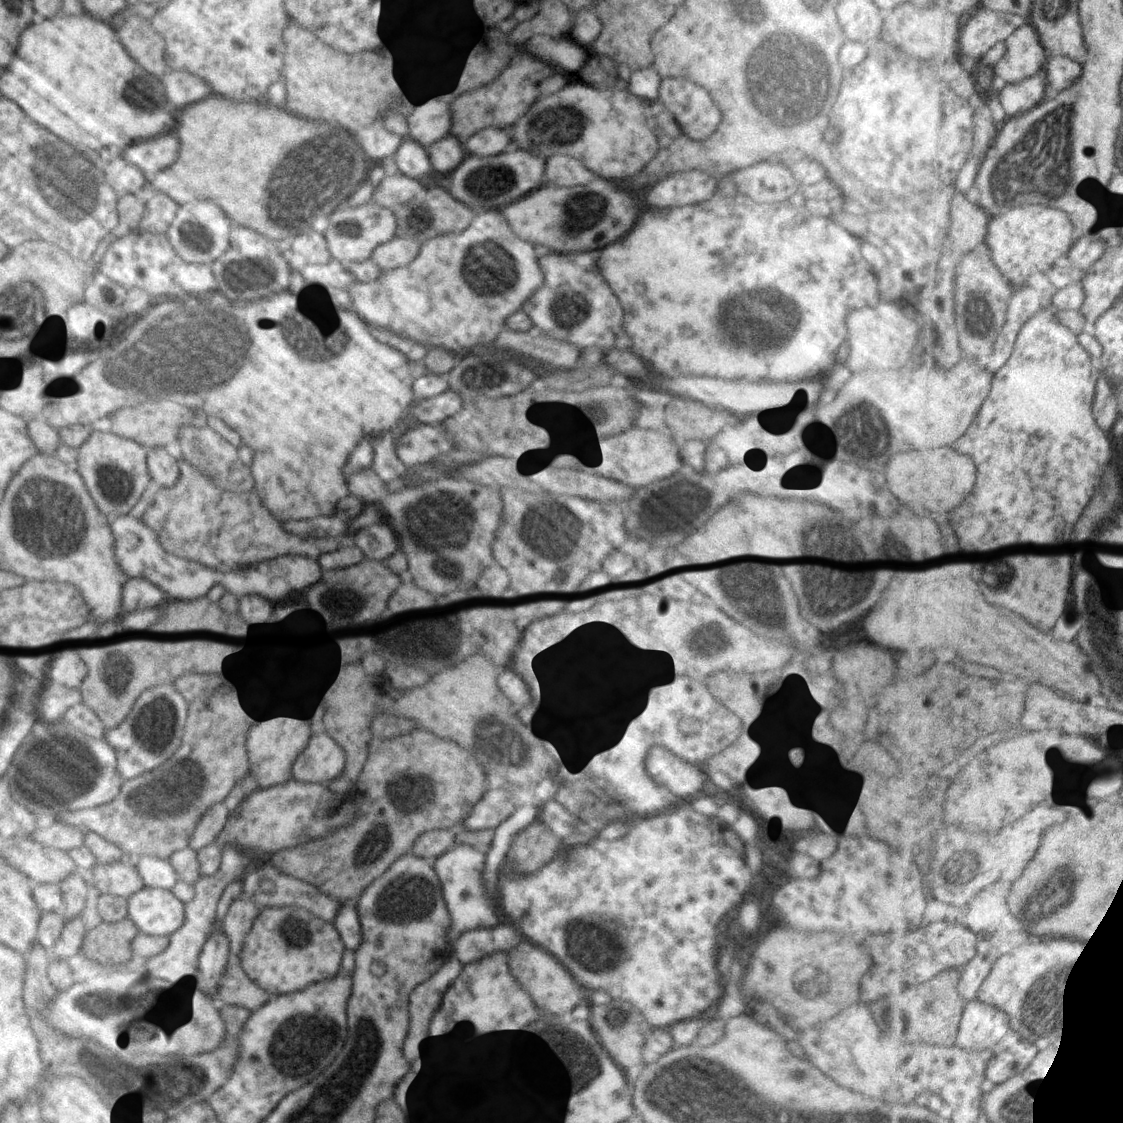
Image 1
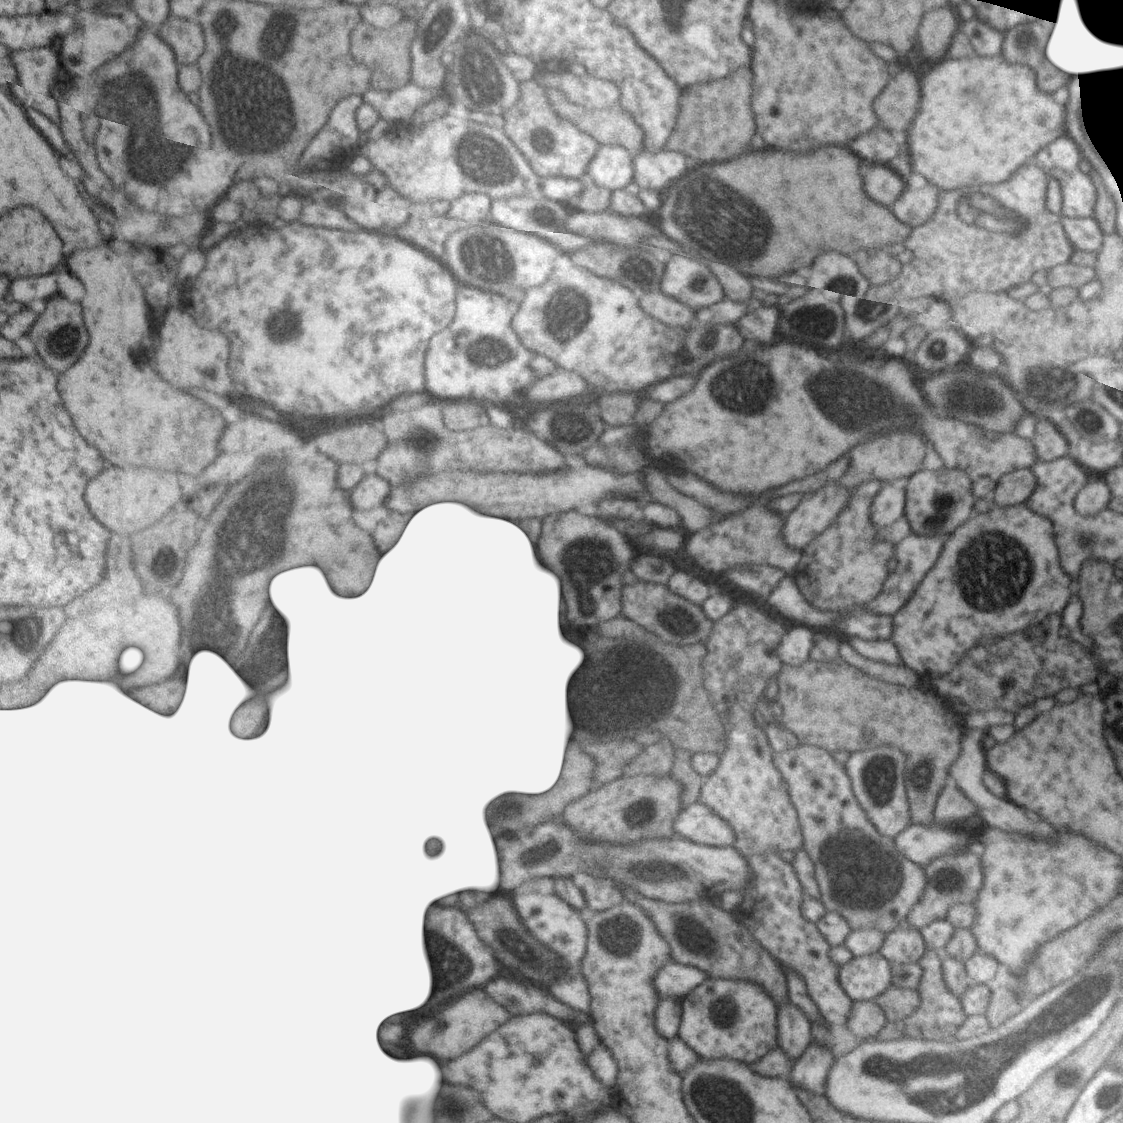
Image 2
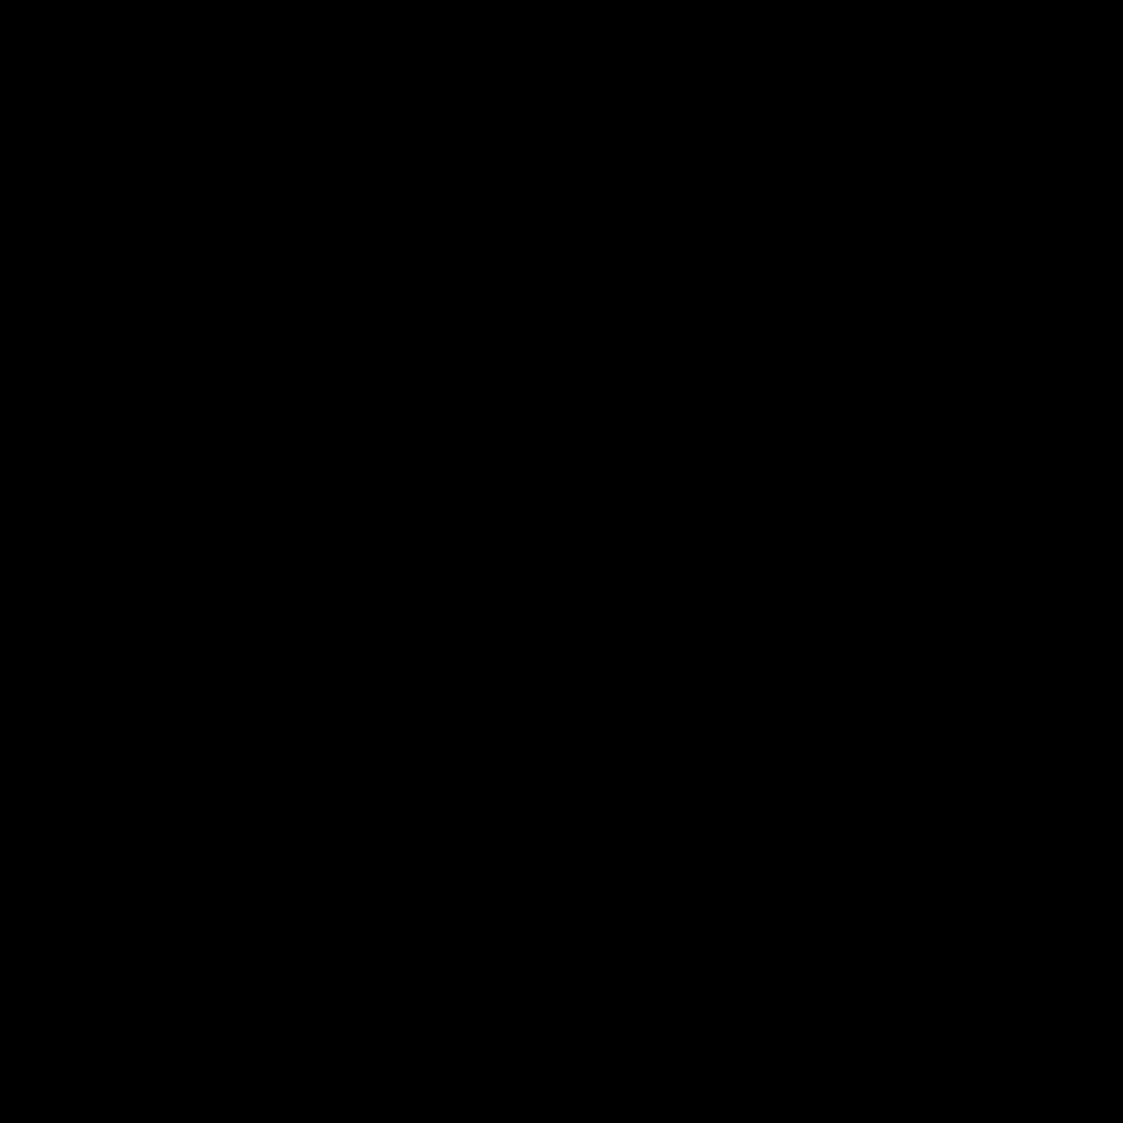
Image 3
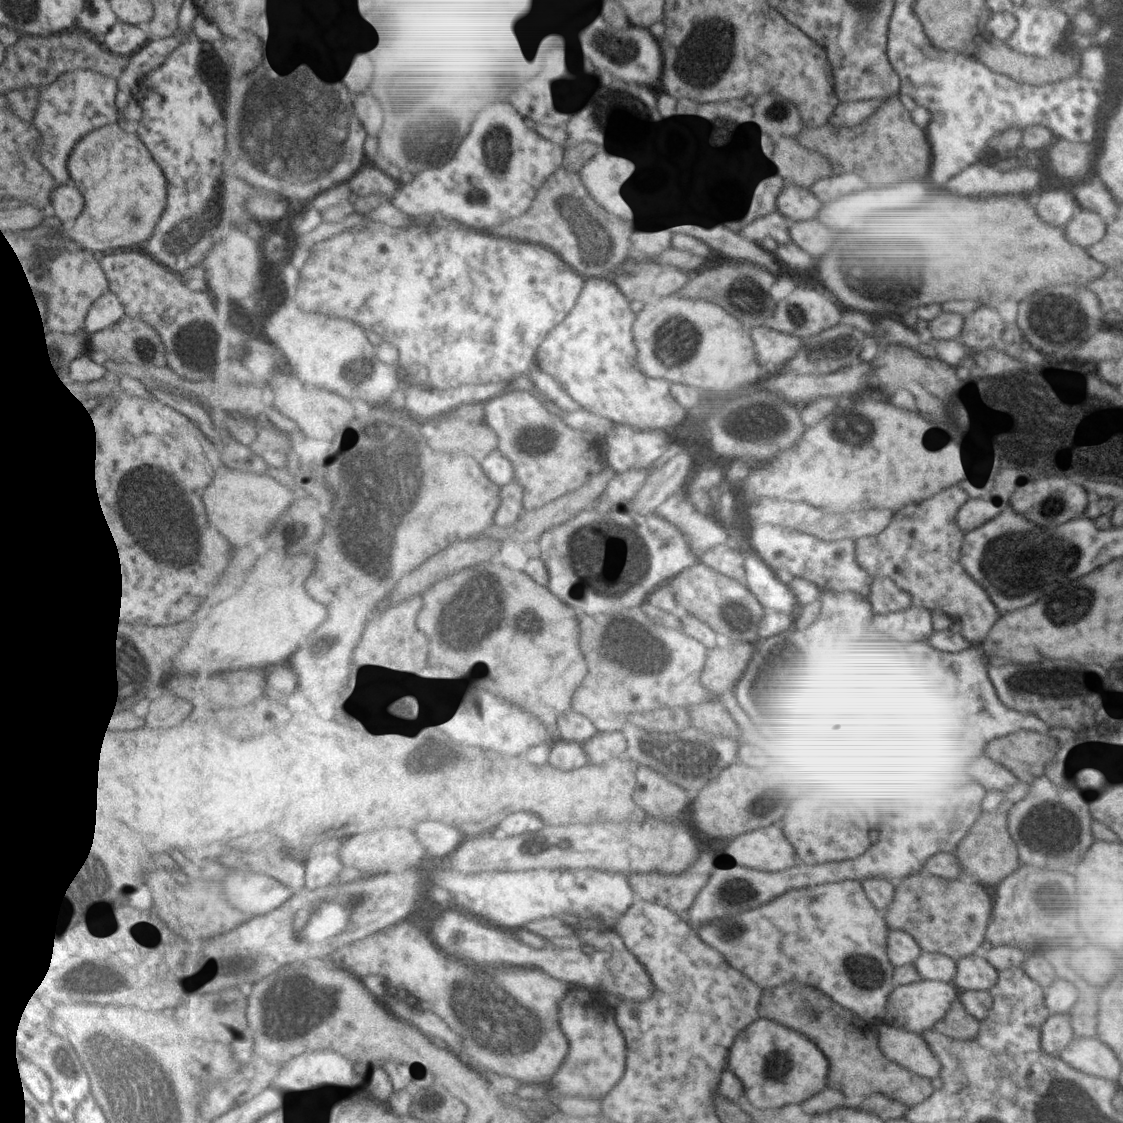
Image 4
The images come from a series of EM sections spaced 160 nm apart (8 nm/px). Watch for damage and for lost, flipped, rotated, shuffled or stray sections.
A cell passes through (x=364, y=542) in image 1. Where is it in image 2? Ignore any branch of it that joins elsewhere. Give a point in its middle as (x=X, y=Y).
(x=649, y=568)

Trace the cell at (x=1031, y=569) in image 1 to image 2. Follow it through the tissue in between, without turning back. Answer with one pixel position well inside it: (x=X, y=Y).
(x=2, y=645)

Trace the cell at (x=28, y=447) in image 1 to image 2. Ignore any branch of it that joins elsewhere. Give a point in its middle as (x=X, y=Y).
(x=1108, y=536)

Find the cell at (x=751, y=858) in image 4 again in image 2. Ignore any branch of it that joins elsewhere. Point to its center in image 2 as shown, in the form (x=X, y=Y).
(x=700, y=823)

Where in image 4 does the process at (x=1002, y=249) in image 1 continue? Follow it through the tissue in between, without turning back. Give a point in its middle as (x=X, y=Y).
(x=124, y=191)

